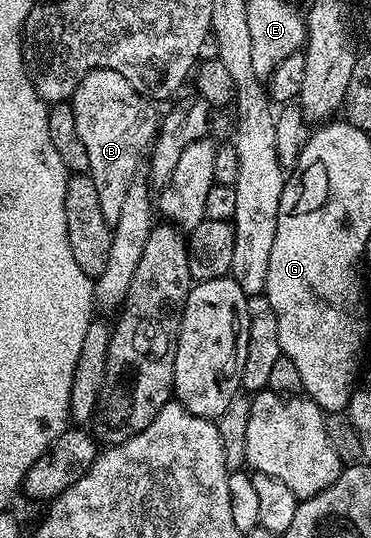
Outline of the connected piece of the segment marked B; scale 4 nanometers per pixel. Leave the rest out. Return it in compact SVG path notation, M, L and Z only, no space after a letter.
M94 70L77 84L70 99L73 116L77 116L77 132L85 152L89 152L89 173L97 184L97 197L101 199L101 216L114 223L129 192L129 184L136 181L139 161L144 161L154 143L161 114L156 103L145 98L121 76L112 70Z

